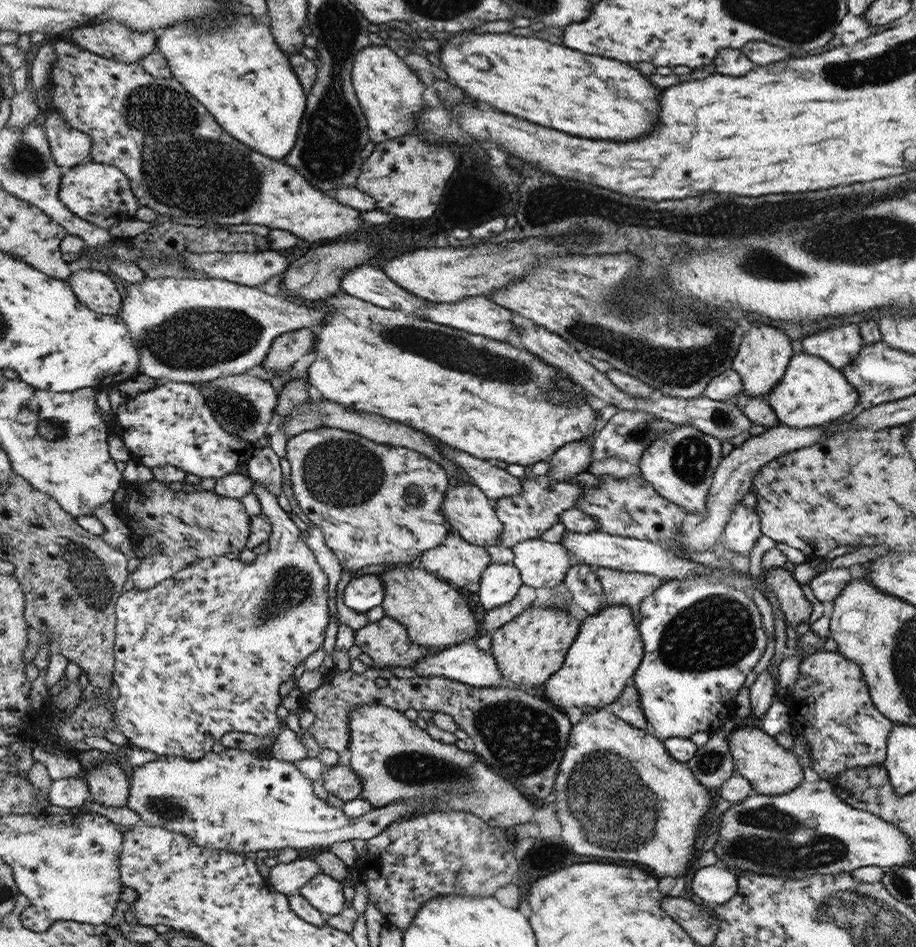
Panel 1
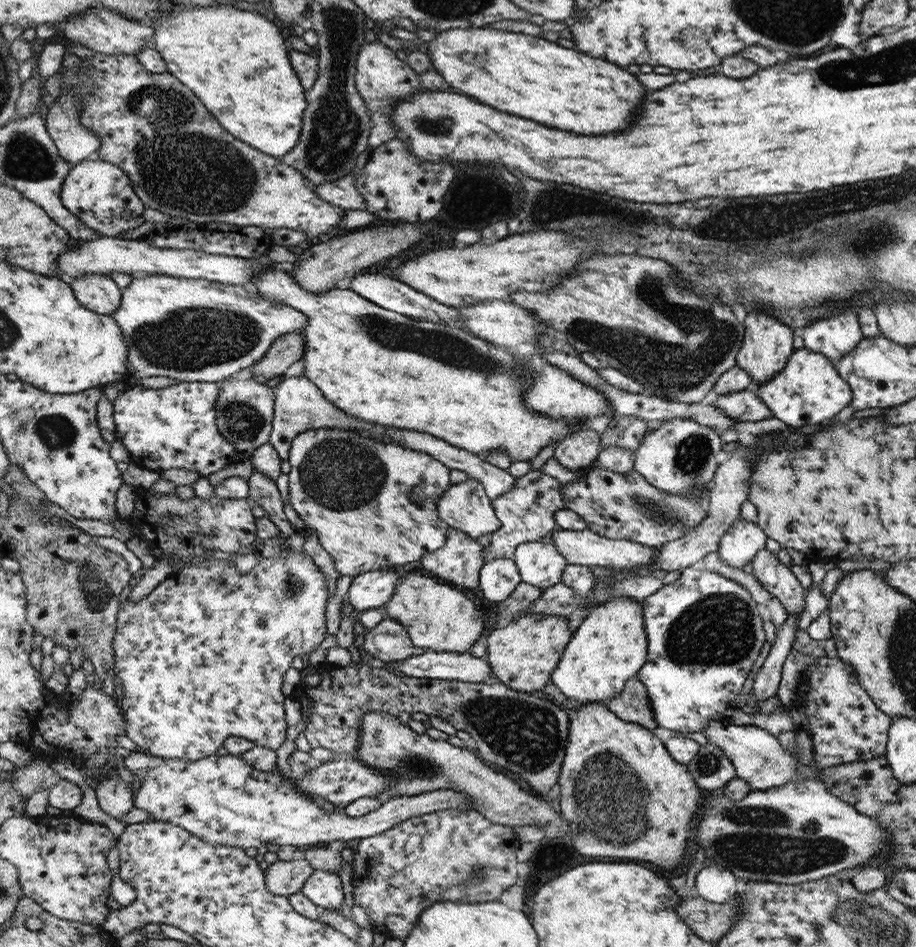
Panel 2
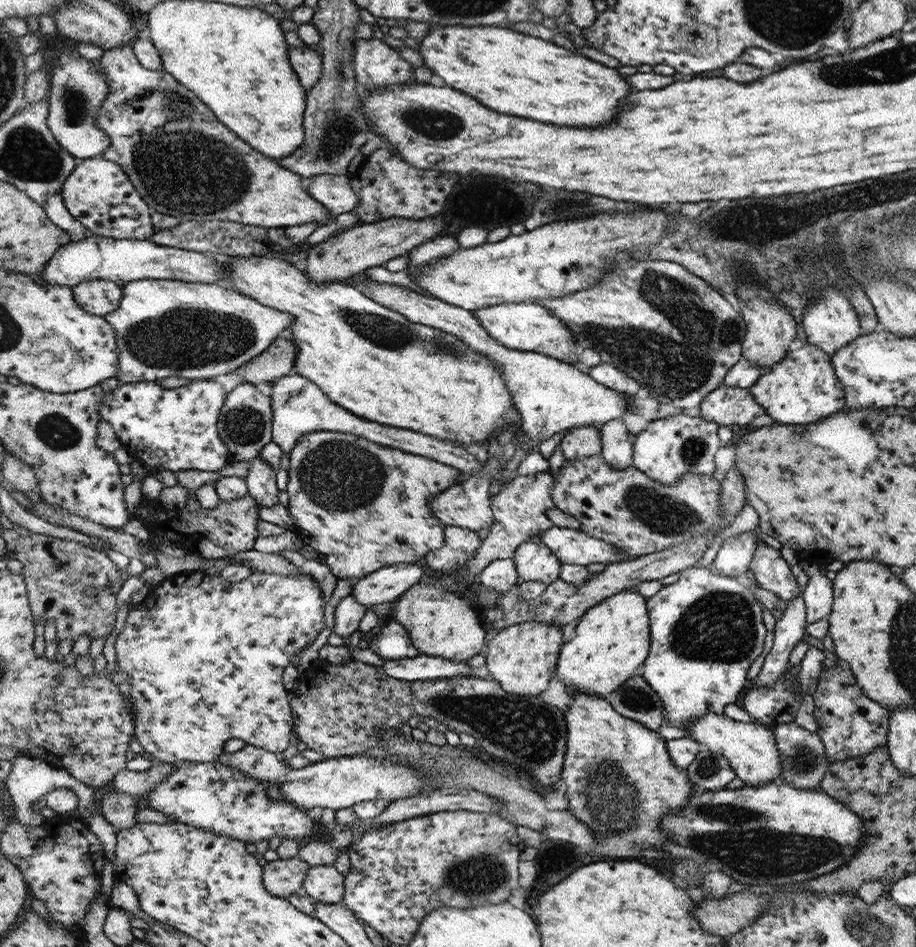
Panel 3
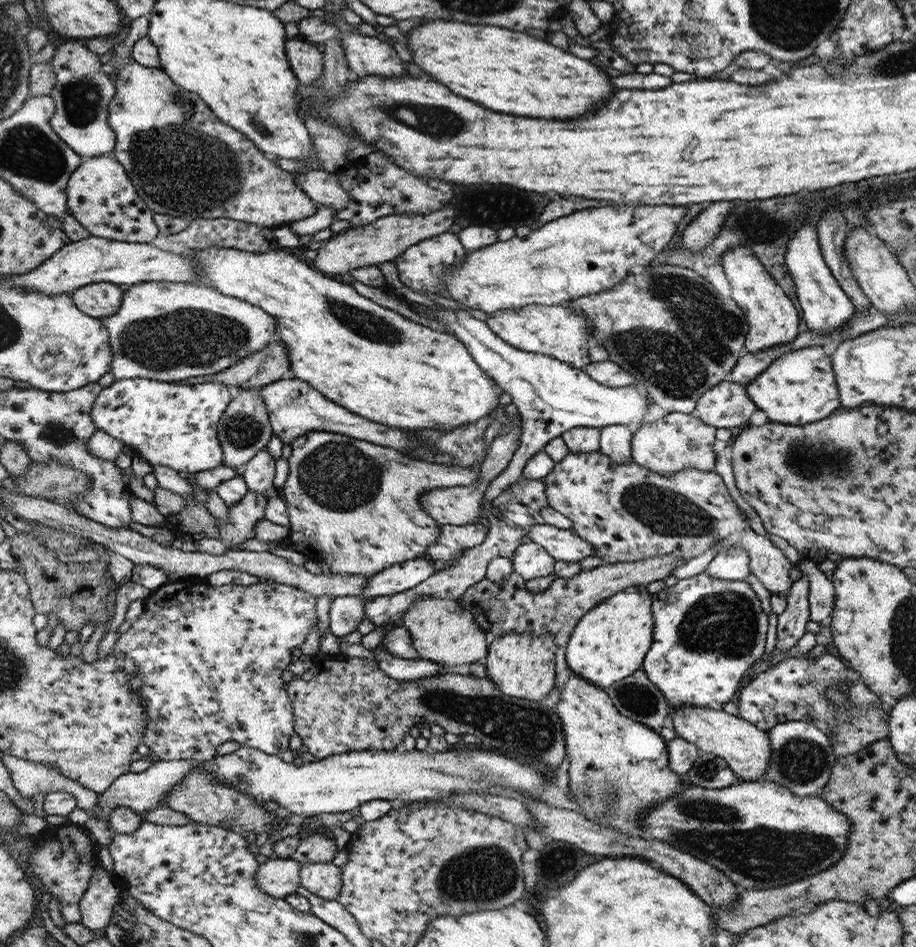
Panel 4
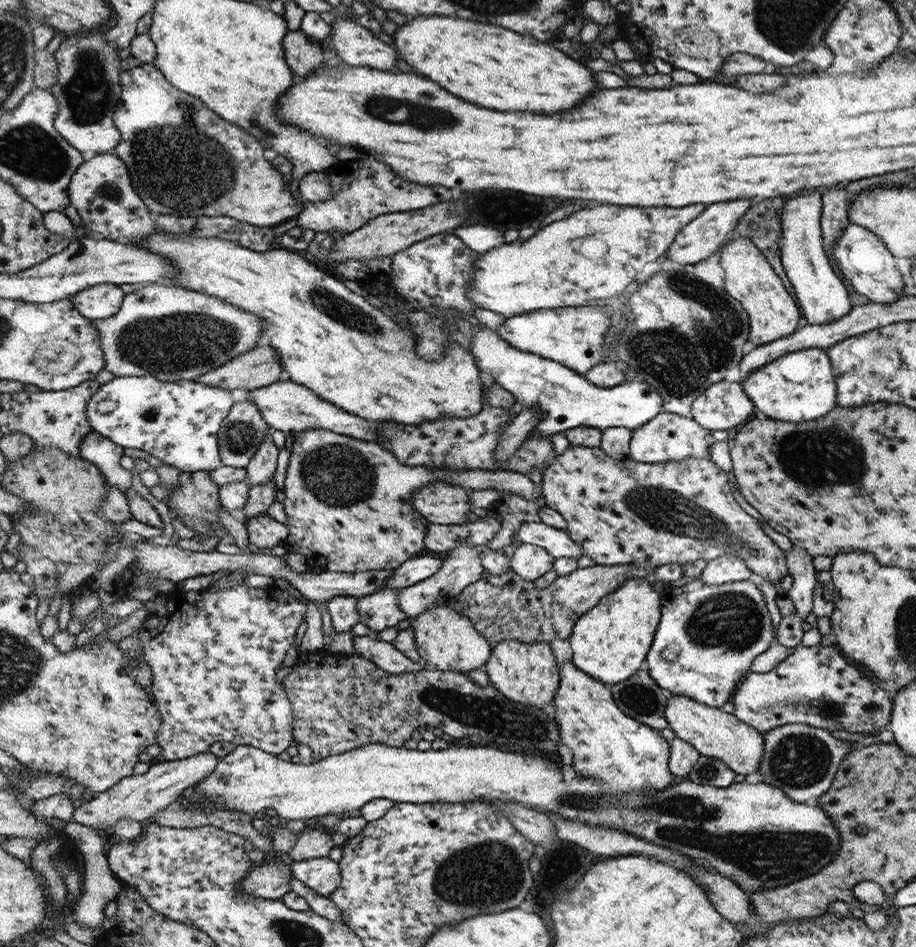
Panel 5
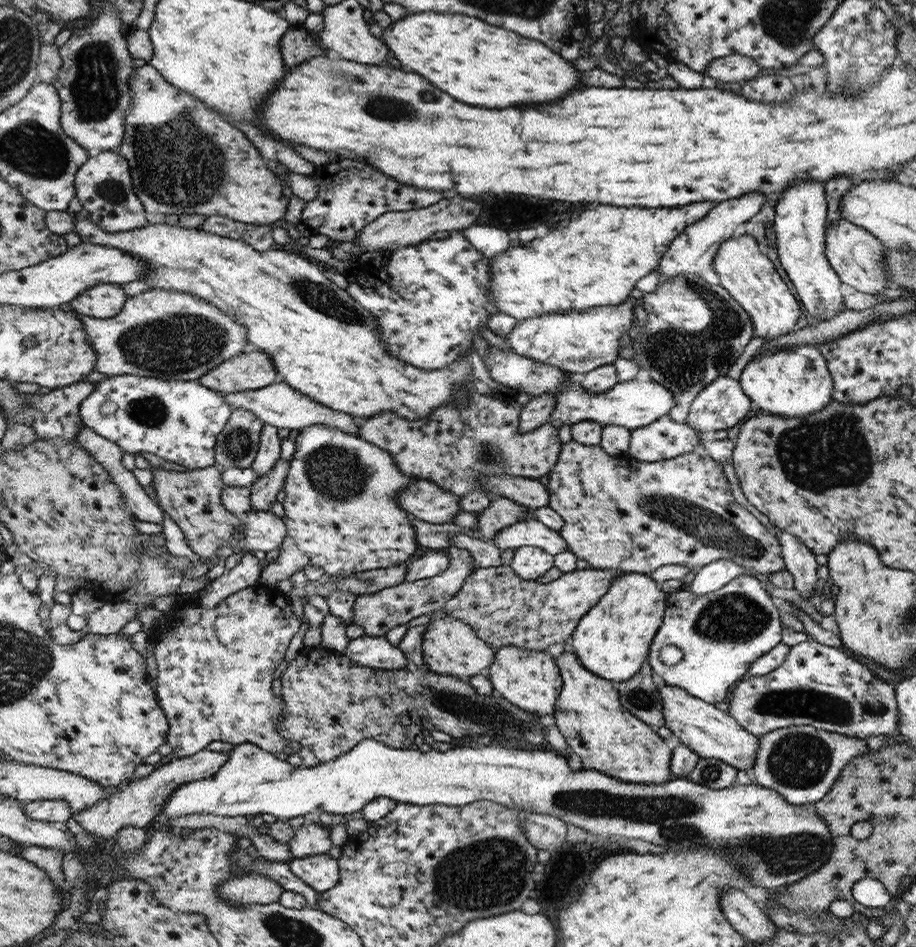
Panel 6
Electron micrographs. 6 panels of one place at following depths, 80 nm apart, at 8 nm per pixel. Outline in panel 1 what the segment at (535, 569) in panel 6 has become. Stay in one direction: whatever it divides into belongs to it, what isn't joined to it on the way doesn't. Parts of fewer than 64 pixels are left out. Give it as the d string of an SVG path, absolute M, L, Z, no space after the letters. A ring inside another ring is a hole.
M540 538L524 540L513 548L513 564L518 568L523 585L553 589L563 583L574 564L564 546Z

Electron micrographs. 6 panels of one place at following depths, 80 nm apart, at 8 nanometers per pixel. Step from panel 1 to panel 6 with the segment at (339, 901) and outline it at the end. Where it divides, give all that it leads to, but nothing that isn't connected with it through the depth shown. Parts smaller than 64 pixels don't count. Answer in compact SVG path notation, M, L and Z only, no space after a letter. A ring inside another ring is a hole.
M330 853L292 858L288 863L291 871L318 893L330 891L342 878L338 876L339 861L334 860Z

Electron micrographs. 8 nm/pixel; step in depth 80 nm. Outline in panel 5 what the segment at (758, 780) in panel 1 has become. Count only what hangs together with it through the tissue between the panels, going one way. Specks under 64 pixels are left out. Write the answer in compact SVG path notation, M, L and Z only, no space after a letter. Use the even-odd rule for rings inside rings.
M671 694L666 703L665 717L675 736L691 744L701 756L725 761L737 775L745 777L759 770L764 754L764 733L752 728L734 713L726 713L721 708L708 706L689 696Z

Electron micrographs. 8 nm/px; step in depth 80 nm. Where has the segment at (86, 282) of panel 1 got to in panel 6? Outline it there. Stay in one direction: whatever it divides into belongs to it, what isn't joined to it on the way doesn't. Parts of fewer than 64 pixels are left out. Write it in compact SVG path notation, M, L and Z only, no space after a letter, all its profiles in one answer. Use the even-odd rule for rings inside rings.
M102 283L85 290L70 303L81 315L109 319L122 311L126 294L116 283Z

